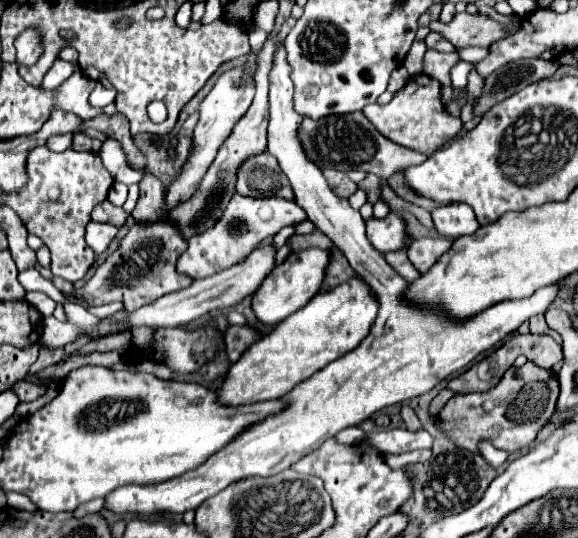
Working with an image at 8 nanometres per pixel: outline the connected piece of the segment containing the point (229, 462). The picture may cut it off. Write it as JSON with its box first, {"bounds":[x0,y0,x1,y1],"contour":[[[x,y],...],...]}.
{"bounds":[107,46,559,514],"contour":[[[279,46],[275,54],[275,66],[271,70],[271,90],[269,90],[269,128],[267,128],[267,150],[277,158],[279,168],[289,178],[295,190],[295,202],[307,212],[309,220],[319,232],[331,238],[331,242],[343,252],[351,268],[361,274],[371,288],[375,288],[379,300],[379,314],[371,326],[369,336],[349,354],[327,364],[327,368],[315,372],[305,382],[297,384],[283,400],[289,404],[283,412],[261,420],[241,436],[237,436],[225,450],[211,456],[199,468],[175,476],[175,480],[165,480],[163,484],[147,486],[121,486],[107,496],[107,508],[123,514],[157,514],[171,512],[183,514],[187,510],[199,508],[199,504],[225,486],[247,478],[247,476],[275,476],[287,470],[291,464],[301,460],[305,454],[317,450],[325,440],[333,438],[339,430],[357,426],[371,414],[385,406],[405,402],[409,398],[421,396],[433,390],[449,374],[465,368],[481,352],[487,352],[507,334],[515,332],[525,320],[537,314],[545,314],[559,292],[559,284],[539,288],[531,298],[505,300],[493,304],[491,308],[471,316],[467,320],[451,320],[443,312],[429,308],[419,308],[405,298],[409,282],[399,276],[385,260],[383,254],[367,242],[365,220],[357,210],[349,206],[347,198],[339,198],[327,186],[323,172],[307,158],[301,140],[297,136],[303,118],[293,110],[291,92],[291,68],[287,64],[285,48]]]}

